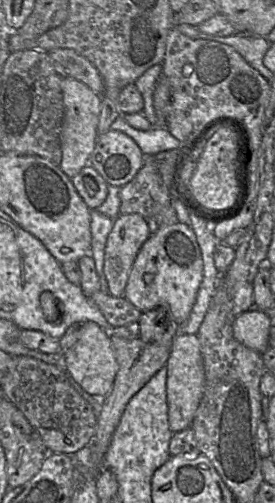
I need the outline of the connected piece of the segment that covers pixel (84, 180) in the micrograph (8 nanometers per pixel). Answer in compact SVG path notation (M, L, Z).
M86 165L70 179L78 195L90 210L97 209L105 201L108 184L91 165Z

